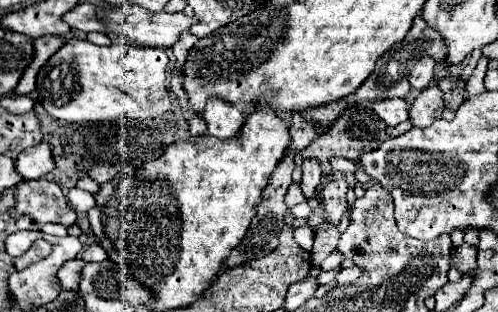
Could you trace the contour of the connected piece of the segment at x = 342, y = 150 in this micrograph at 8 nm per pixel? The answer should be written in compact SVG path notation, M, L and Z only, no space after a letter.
M351 107L347 109L339 121L331 127L329 133L323 133L319 135L307 149L305 149L305 157L311 157L311 159L317 159L321 169L323 167L329 167L329 161L333 157L349 157L349 159L359 159L361 153L369 153L373 149L377 149L383 141L387 139L387 133L385 133L385 125L381 125L379 117L373 113L373 109L369 107Z

